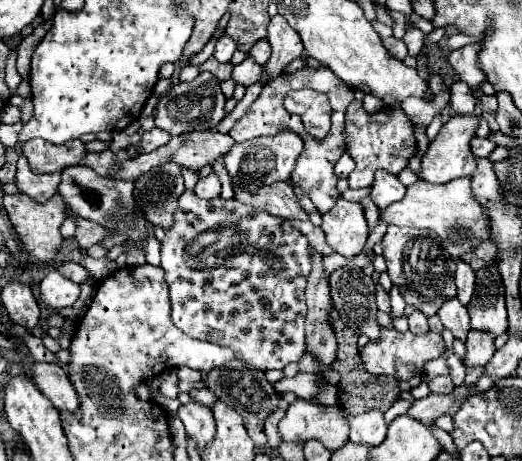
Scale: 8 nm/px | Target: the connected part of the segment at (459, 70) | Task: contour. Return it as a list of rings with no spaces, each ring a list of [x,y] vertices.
[[[465,45],[461,49],[455,49],[451,51],[449,55],[449,65],[453,67],[455,75],[465,81],[471,89],[477,89],[483,81],[485,81],[485,75],[481,73],[479,65],[477,65],[477,53],[479,53],[479,45]]]

